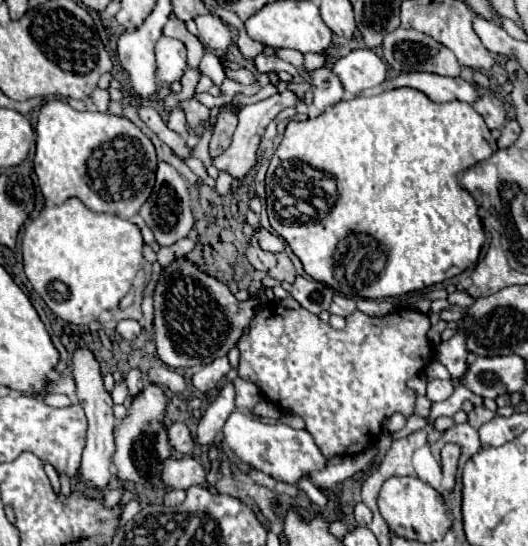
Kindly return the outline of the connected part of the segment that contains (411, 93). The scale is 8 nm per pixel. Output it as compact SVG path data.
M393 88L393 90L383 90L379 94L373 94L373 96L357 96L357 98L344 90L343 99L325 110L319 110L312 101L308 116L305 122L291 120L287 124L283 140L271 158L265 184L267 184L269 222L273 230L287 240L287 244L303 262L303 268L311 278L325 282L327 286L335 288L337 292L345 296L387 298L387 296L403 296L403 294L439 284L447 278L461 274L463 270L467 270L469 266L477 262L481 246L485 242L485 234L483 234L481 218L477 214L477 202L459 184L459 178L469 166L491 158L493 144L491 144L491 130L485 126L483 118L475 112L471 104L459 102L459 100L437 104L415 88Z

